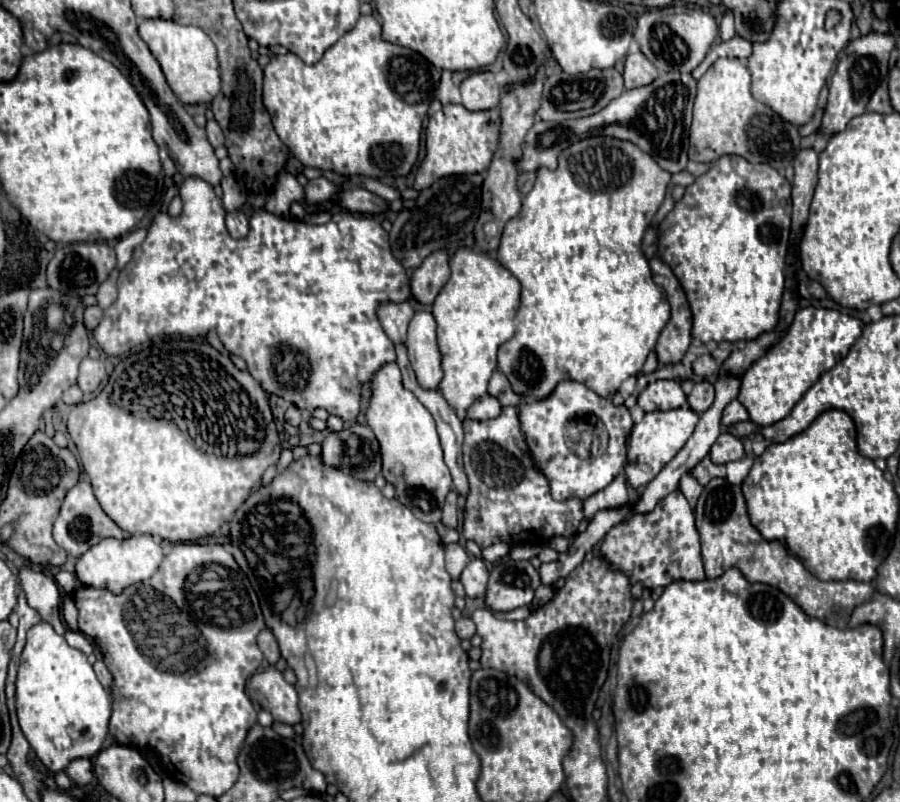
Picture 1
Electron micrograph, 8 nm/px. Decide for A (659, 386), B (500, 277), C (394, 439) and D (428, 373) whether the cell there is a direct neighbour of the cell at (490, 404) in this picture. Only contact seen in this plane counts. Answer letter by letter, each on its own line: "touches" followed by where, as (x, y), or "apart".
A: apart
B: touches (473, 403)
C: apart
D: apart

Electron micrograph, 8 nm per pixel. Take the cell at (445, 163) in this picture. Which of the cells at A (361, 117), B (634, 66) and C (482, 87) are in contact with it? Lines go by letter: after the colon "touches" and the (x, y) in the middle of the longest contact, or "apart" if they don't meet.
A: touches (424, 129)
B: apart
C: touches (477, 110)

